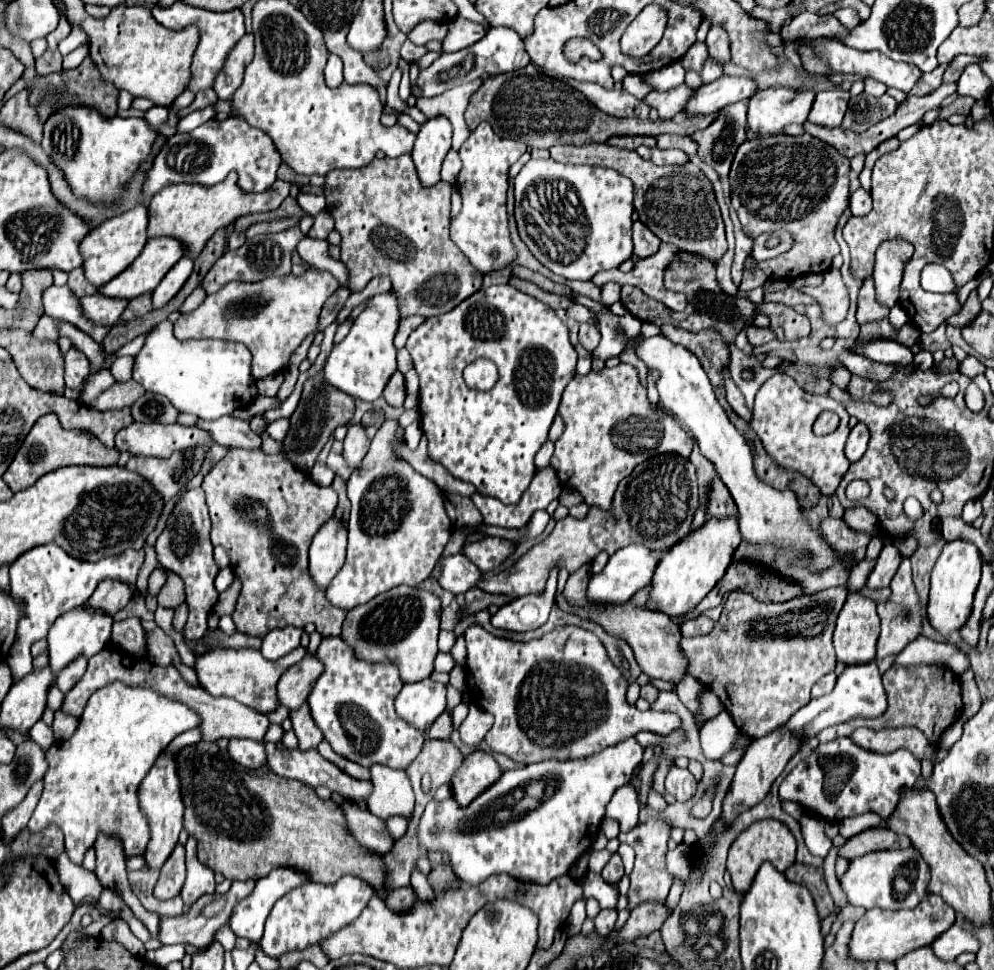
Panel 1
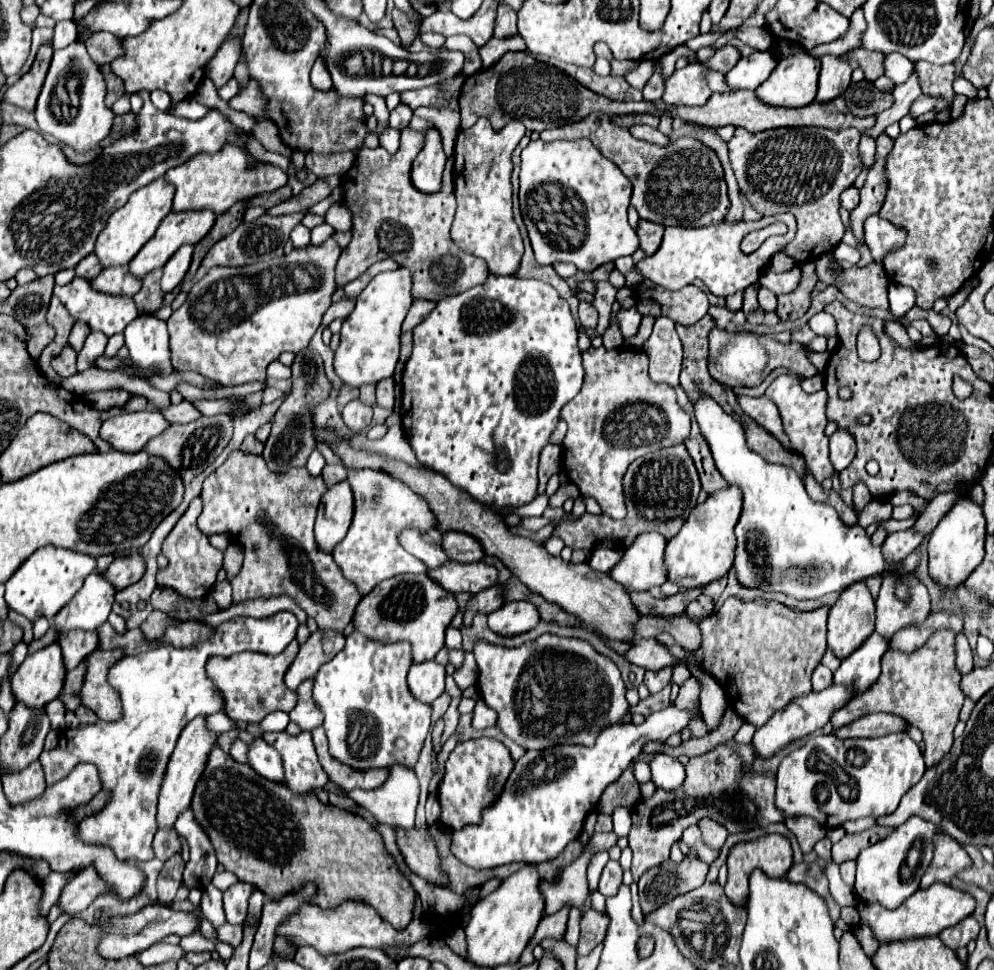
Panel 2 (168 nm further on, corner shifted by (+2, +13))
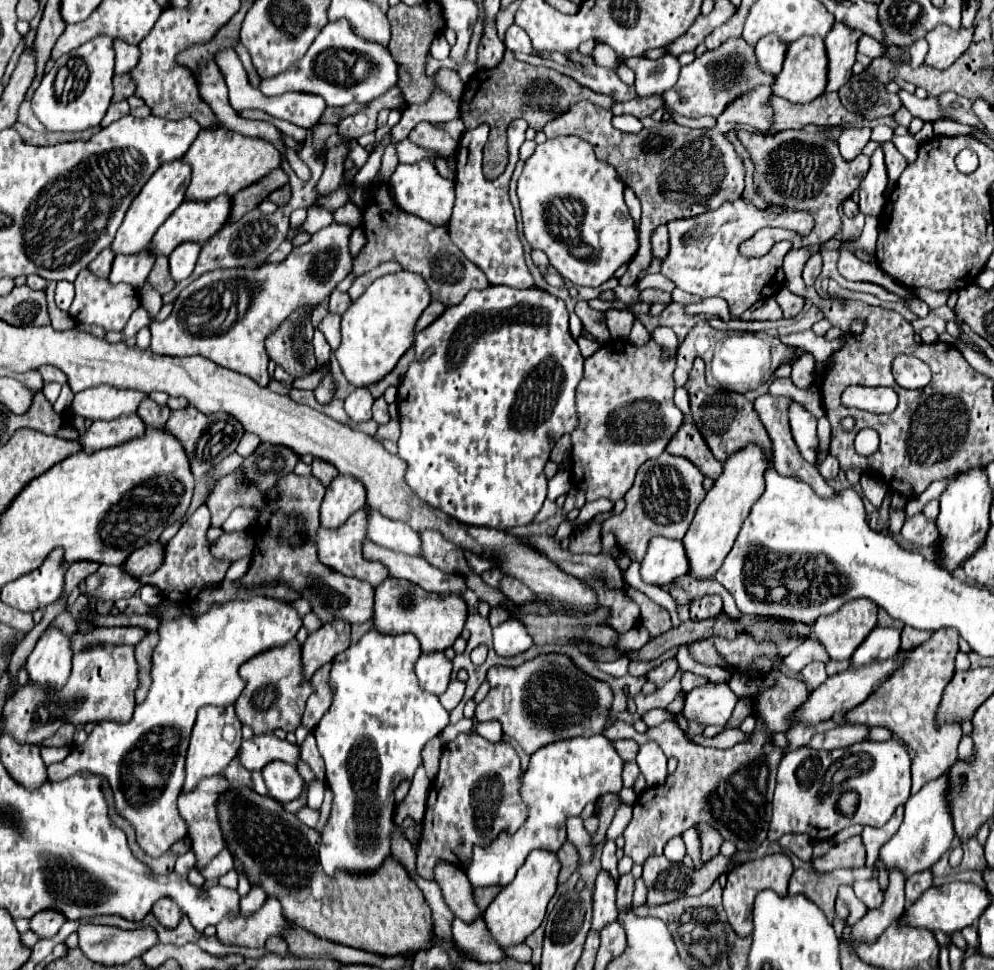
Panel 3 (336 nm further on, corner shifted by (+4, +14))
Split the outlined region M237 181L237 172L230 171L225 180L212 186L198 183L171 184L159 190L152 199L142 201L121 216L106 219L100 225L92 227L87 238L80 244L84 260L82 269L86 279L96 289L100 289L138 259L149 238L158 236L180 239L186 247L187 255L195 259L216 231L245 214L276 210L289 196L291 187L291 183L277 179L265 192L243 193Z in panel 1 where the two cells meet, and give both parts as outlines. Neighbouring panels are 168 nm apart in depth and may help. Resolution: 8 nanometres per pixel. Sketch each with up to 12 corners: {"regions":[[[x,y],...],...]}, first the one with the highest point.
{"regions":[[[238,174],[212,186],[165,186],[149,203],[149,238],[195,259],[221,228],[276,210],[291,183],[243,193]],[[149,203],[89,229],[80,250],[96,289],[138,259]]]}

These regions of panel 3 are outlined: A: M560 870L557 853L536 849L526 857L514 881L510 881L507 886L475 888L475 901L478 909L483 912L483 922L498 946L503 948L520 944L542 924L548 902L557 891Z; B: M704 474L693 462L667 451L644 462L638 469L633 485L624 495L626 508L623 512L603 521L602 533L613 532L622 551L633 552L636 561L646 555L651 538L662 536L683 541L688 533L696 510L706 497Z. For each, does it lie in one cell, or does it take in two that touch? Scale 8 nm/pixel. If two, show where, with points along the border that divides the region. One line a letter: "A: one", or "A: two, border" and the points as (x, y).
A: two, border (501, 887), (492, 900), (483, 912)
B: one

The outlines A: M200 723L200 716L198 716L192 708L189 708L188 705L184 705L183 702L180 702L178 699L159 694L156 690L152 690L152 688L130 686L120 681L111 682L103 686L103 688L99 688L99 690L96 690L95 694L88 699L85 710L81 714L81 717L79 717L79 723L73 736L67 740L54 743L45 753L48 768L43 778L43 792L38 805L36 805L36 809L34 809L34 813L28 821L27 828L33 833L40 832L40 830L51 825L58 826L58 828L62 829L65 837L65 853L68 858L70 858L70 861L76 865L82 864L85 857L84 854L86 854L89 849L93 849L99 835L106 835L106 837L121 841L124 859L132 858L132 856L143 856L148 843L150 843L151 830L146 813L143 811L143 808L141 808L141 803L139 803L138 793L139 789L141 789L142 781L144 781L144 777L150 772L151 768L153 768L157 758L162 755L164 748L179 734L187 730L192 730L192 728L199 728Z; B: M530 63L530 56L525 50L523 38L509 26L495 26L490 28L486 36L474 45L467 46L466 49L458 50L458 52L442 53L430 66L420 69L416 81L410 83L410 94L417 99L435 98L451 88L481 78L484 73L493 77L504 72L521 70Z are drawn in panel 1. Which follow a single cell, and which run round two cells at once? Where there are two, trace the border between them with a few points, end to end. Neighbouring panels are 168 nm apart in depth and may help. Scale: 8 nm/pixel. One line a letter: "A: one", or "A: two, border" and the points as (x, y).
A: one
B: one

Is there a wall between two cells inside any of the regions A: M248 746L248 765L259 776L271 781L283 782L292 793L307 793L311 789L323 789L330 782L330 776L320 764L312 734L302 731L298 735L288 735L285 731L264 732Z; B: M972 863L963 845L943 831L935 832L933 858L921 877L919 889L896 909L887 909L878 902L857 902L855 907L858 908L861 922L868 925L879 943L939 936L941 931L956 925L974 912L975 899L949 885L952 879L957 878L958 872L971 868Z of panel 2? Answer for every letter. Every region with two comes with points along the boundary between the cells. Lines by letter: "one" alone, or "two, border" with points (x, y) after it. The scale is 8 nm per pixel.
A: two, border (261, 735), (281, 758), (283, 782)
B: two, border (948, 884), (936, 881), (925, 888), (919, 888)

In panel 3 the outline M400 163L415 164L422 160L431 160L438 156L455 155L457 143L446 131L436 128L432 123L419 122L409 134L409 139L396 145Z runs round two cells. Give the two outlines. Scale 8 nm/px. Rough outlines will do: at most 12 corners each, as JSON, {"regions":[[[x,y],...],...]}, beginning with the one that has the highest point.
{"regions":[[[419,122],[409,139],[418,147],[455,155],[457,143],[432,123]],[[410,139],[396,145],[400,163],[415,164],[422,160],[432,163],[438,152],[418,147]]]}

